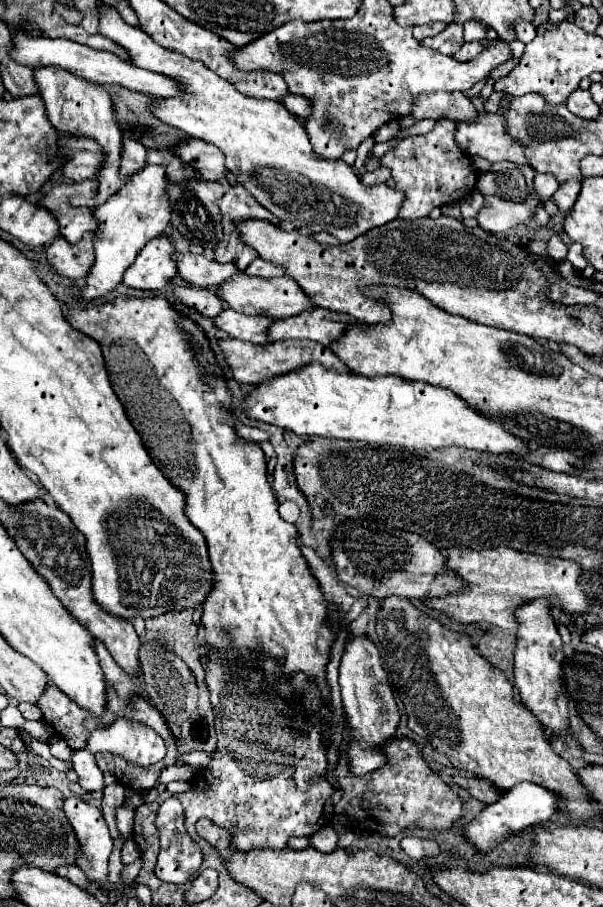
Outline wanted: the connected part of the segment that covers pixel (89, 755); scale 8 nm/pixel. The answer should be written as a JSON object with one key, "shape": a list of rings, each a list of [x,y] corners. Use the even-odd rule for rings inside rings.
{"shape":[[[87,747],[73,751],[71,763],[73,763],[75,773],[79,775],[79,785],[83,789],[97,791],[97,789],[103,789],[105,787],[103,773],[101,773],[101,769],[95,763],[95,753],[93,751],[89,751]]]}

